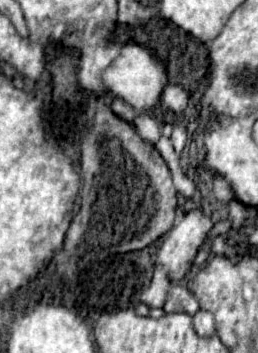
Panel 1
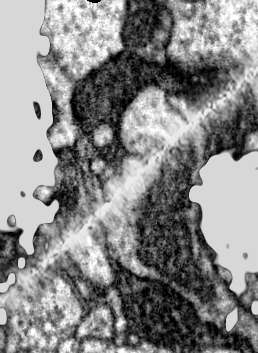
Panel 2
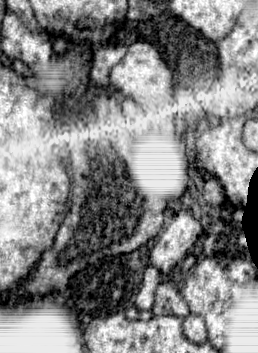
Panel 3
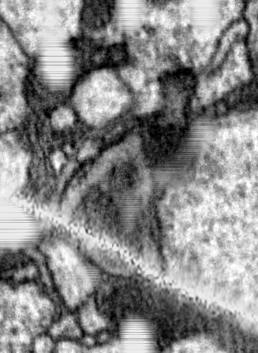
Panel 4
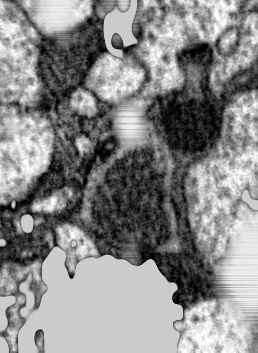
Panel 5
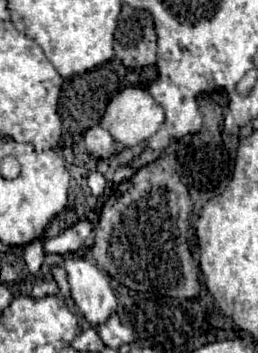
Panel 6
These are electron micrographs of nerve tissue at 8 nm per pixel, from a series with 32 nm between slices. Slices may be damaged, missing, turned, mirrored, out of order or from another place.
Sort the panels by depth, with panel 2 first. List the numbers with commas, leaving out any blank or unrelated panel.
2, 3, 1, 4, 6, 5

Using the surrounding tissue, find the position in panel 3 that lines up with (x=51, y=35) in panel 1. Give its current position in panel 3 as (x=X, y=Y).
(x=61, y=32)

